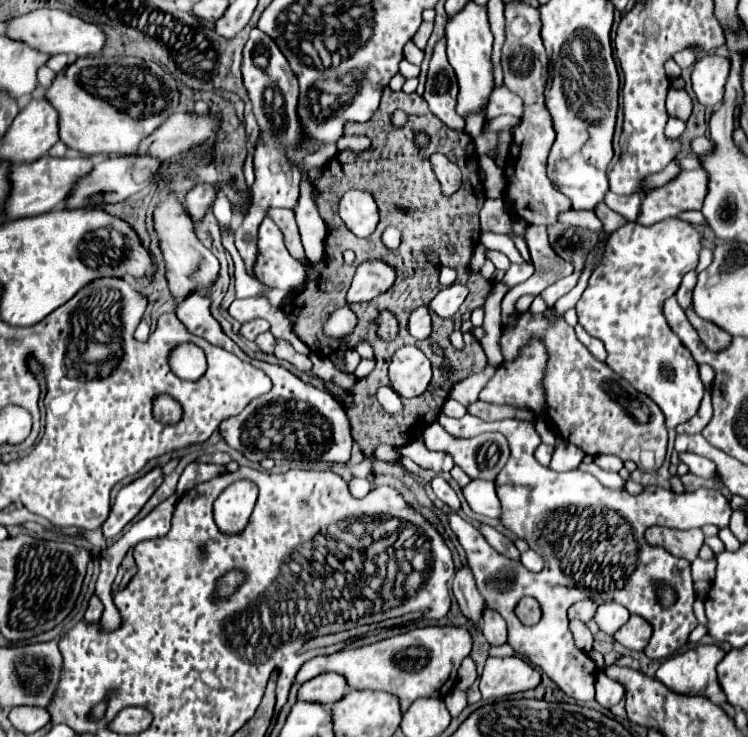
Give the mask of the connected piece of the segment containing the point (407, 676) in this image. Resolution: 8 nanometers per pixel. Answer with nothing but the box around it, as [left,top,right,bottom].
[295,627,473,711]

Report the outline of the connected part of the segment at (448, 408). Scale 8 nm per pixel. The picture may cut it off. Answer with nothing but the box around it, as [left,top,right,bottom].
[443,399,467,417]

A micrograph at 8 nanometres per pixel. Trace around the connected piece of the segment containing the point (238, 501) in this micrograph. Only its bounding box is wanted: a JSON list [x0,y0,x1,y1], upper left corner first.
[213,481,258,535]

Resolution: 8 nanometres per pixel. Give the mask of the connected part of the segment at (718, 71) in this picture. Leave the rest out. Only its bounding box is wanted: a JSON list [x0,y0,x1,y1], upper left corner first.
[691,53,729,107]

